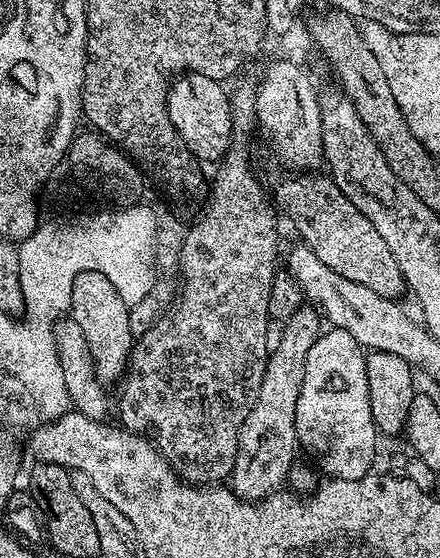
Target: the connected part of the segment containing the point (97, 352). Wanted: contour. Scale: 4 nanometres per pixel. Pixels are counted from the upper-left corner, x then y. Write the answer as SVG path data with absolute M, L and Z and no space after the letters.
M105 272L76 274L76 282L72 282L69 311L72 313L72 319L80 322L84 338L88 338L88 350L92 350L94 359L94 375L106 386L121 381L136 335L129 328L130 309L116 290L113 279Z

